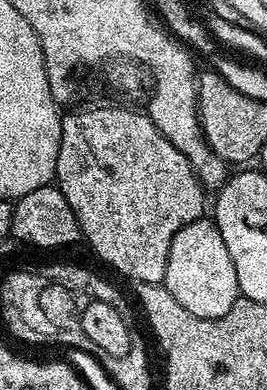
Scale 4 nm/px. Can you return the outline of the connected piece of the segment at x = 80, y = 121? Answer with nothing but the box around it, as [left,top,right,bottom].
[54,106,206,284]

